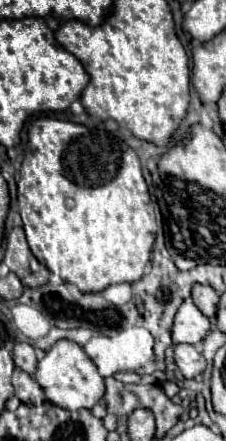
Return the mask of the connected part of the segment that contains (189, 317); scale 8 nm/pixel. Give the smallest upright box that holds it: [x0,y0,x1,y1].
[172,298,210,344]

